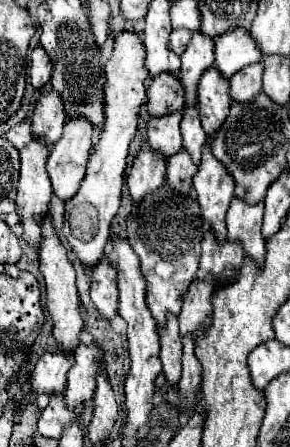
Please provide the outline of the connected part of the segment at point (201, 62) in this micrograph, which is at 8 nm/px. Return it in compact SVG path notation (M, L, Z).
M196 31L192 35L188 49L180 55L180 59L182 59L182 69L180 69L178 79L184 89L184 99L186 99L184 109L188 109L188 107L198 105L196 89L198 89L198 81L202 73L214 63L214 41Z

